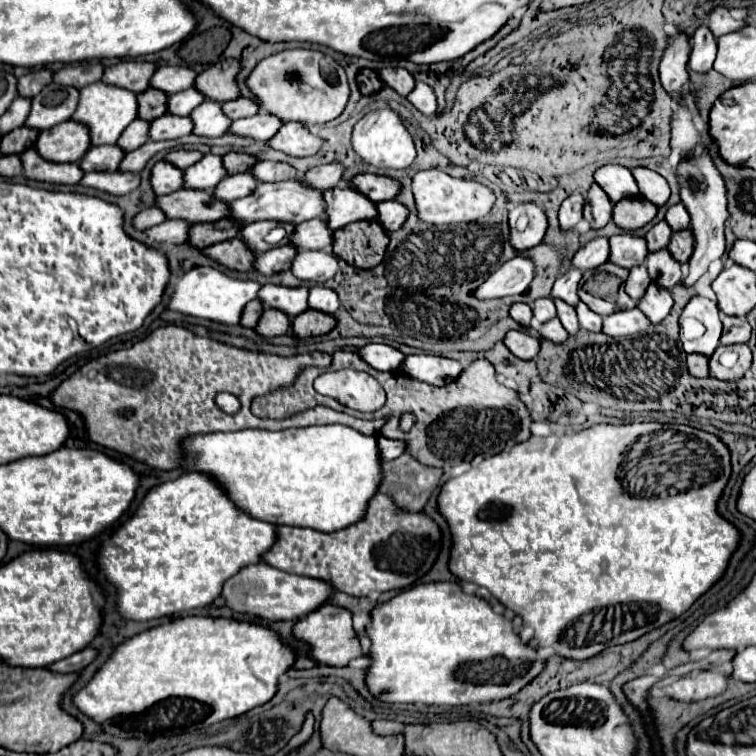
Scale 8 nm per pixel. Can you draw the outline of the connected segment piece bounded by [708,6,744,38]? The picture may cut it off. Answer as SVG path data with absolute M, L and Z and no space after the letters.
M718 6L718 8L714 8L714 10L710 12L708 28L710 28L710 32L714 32L716 38L720 38L722 34L728 34L728 32L734 32L734 30L738 30L738 28L742 28L742 26L744 26L744 22L734 20L734 18L730 16L728 8L724 8L724 6Z

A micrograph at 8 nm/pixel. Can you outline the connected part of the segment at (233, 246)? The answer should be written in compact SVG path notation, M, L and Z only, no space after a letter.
M232 238L226 242L212 244L204 250L204 254L214 258L216 262L220 262L232 270L240 270L240 272L248 272L256 260L254 252L240 238Z

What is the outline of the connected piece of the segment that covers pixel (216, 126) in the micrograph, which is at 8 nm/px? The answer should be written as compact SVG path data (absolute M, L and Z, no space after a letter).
M206 100L202 102L192 114L194 122L194 134L198 136L222 136L230 130L230 118L222 112L222 104L216 100Z

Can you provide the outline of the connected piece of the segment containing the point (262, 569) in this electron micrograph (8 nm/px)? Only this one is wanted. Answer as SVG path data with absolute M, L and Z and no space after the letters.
M254 564L238 572L224 586L222 596L232 610L248 612L266 620L294 620L310 614L314 608L320 608L334 596L334 588L326 588L322 580L310 580L306 576L296 576L272 568L268 564Z

